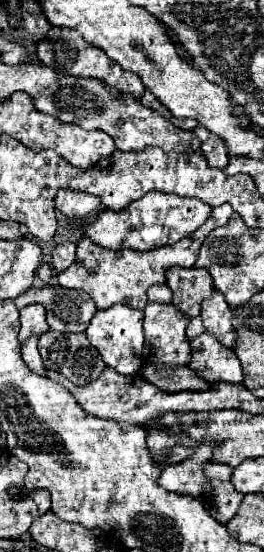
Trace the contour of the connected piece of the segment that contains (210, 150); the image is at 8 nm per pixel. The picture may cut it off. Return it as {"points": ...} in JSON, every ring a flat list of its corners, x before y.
{"points":[[201,125,195,127,193,131,195,131,195,135,203,141,201,151,205,153,209,165,211,165,211,167,217,167,217,169,225,169,227,163,229,163,229,149,227,149,225,141,219,139,217,135,213,135,211,131,207,131,207,129,201,127]]}

